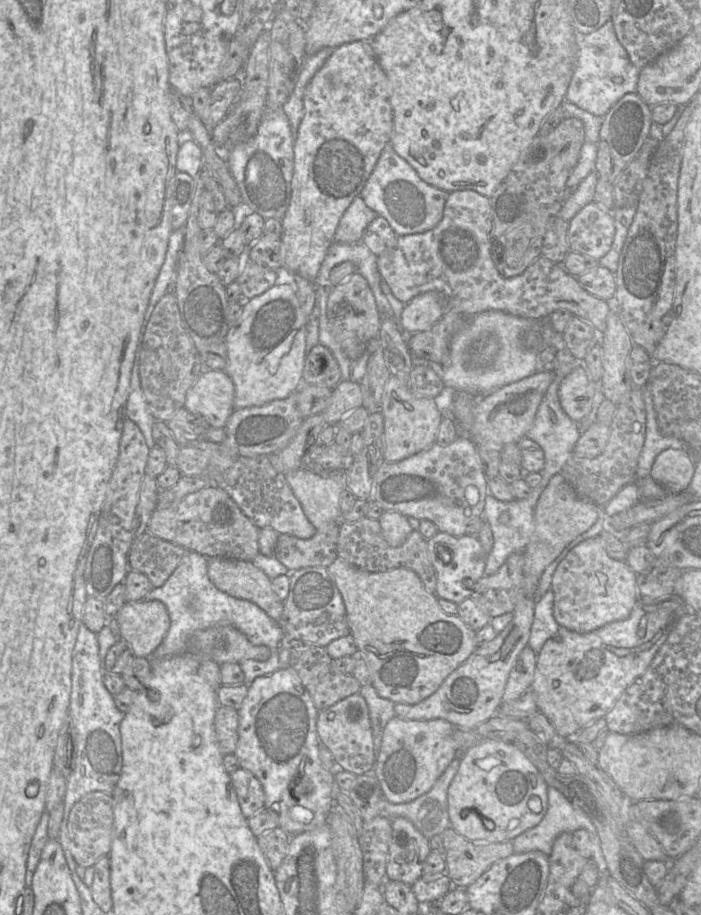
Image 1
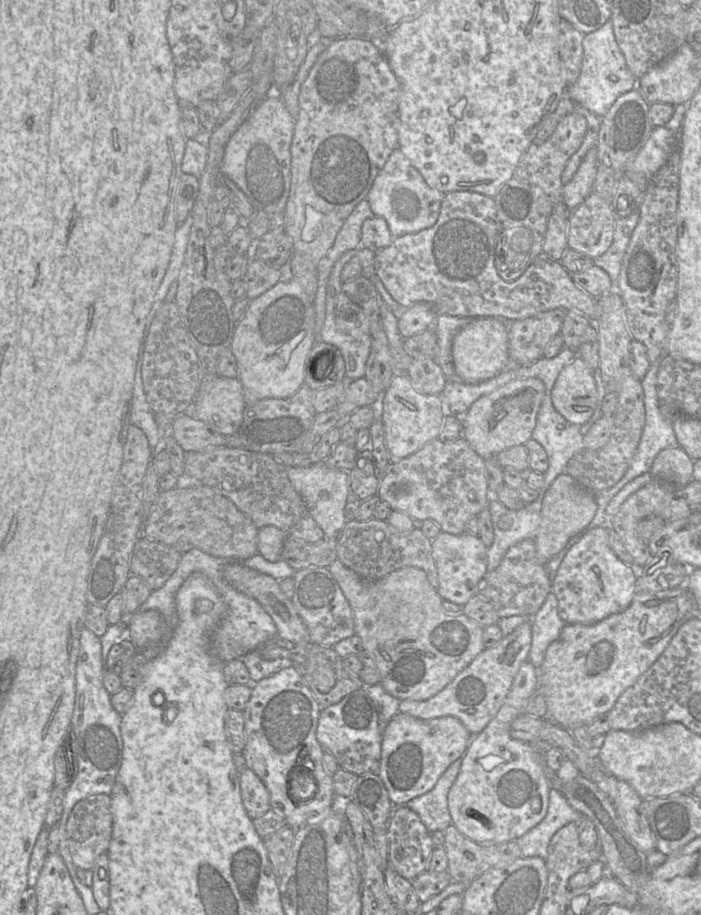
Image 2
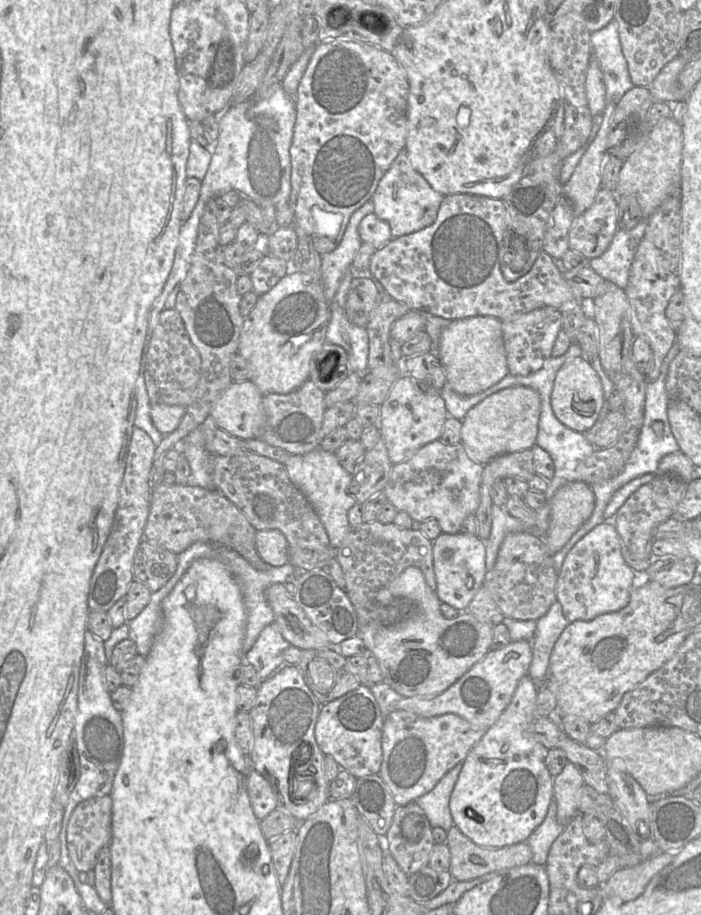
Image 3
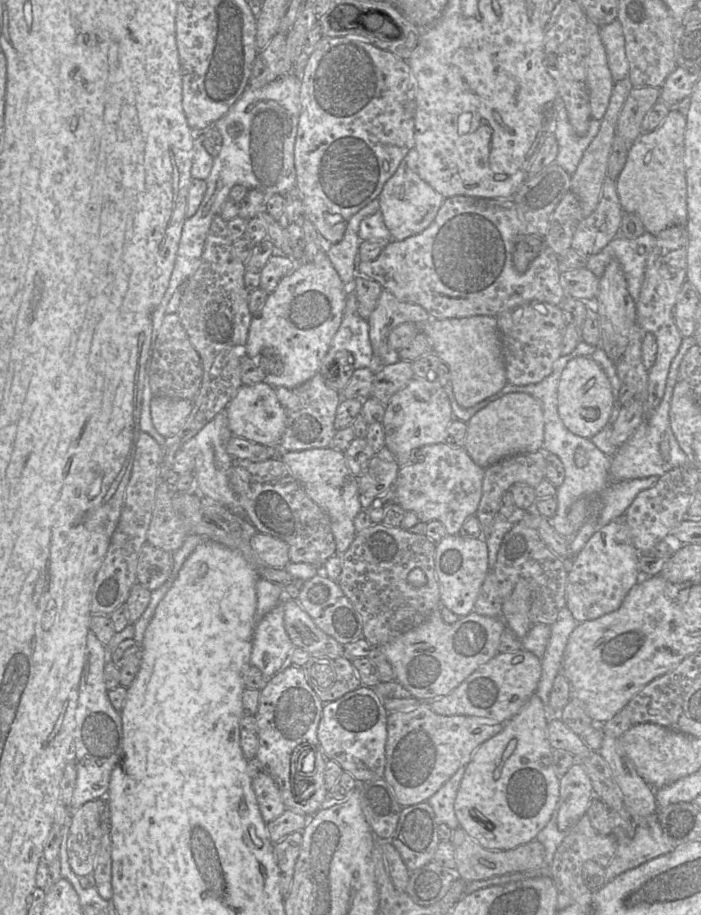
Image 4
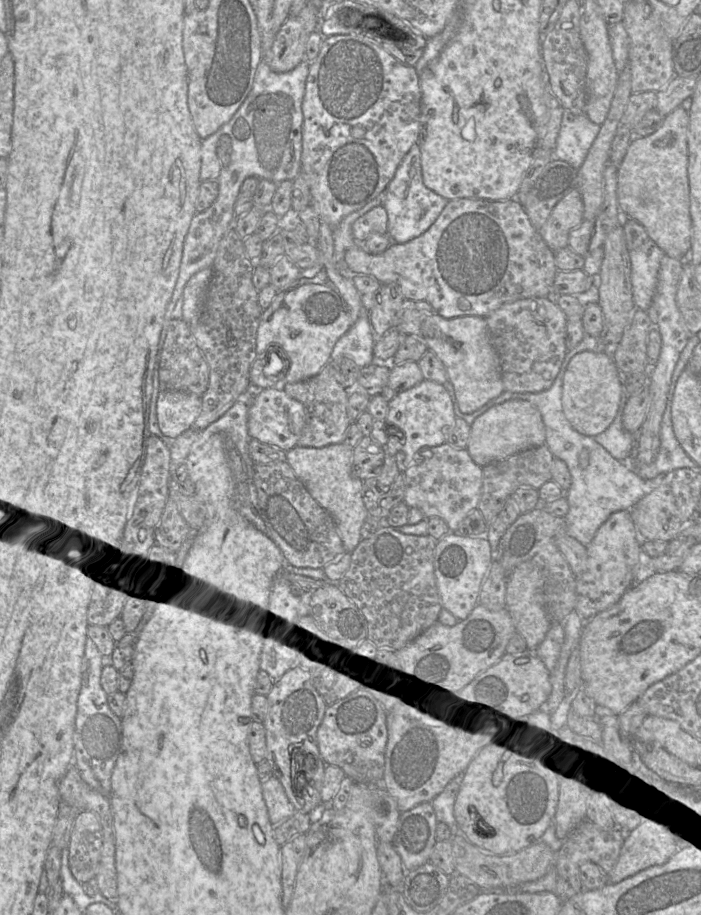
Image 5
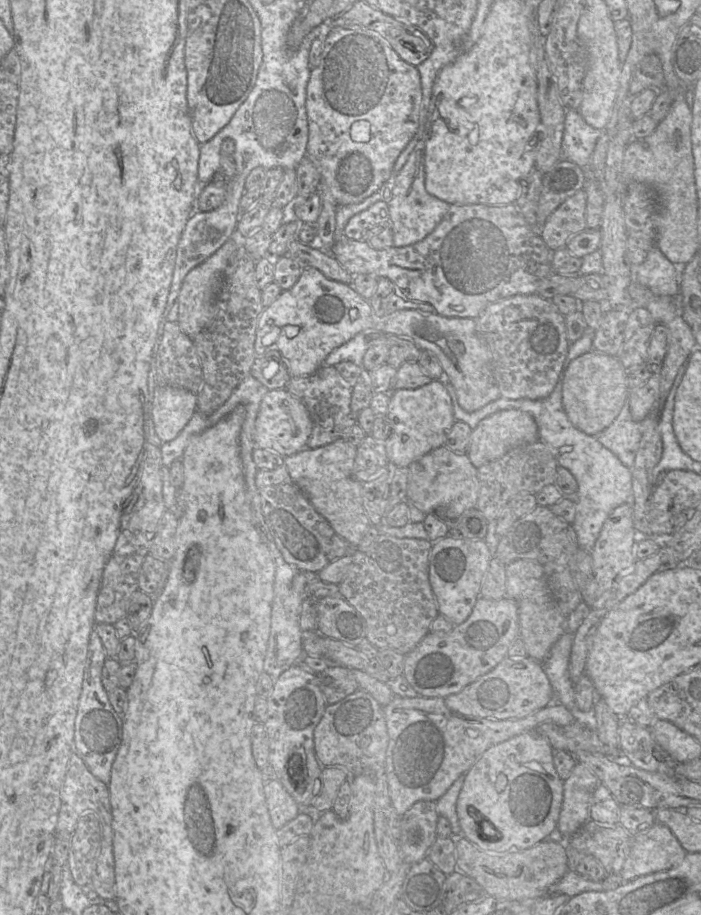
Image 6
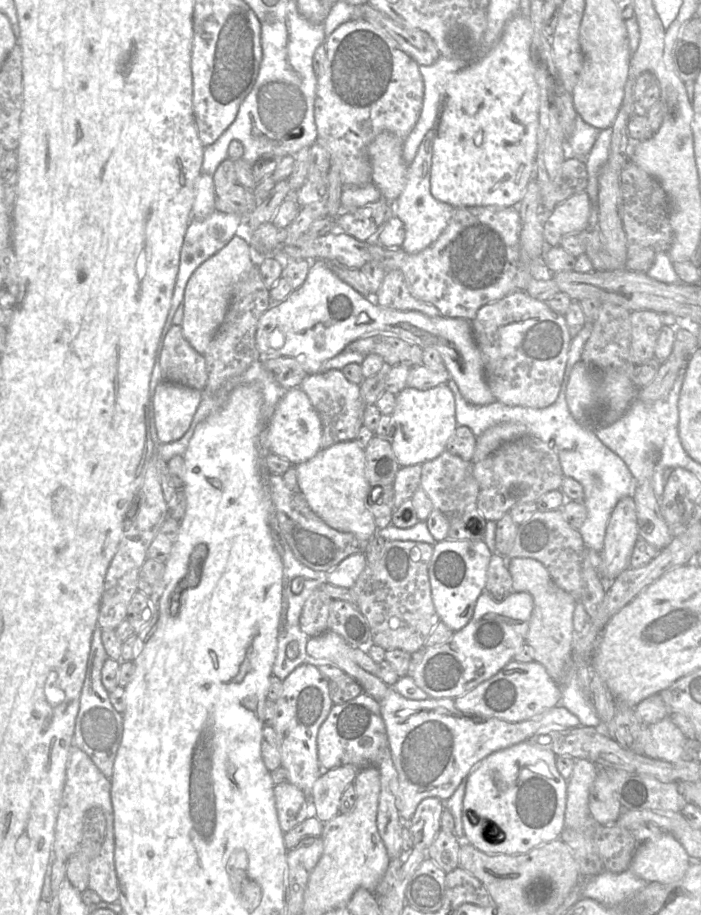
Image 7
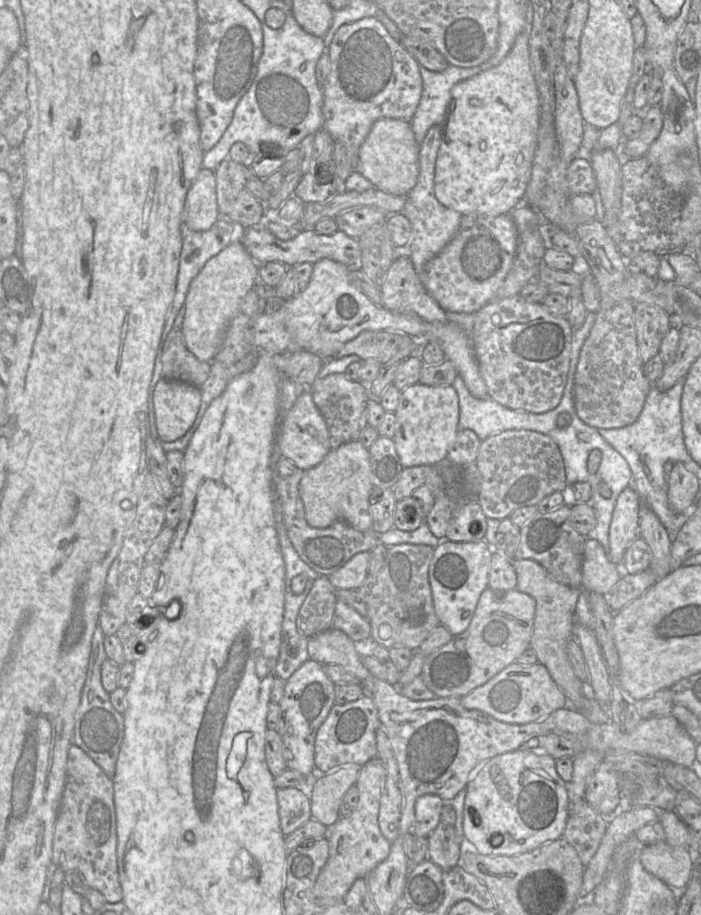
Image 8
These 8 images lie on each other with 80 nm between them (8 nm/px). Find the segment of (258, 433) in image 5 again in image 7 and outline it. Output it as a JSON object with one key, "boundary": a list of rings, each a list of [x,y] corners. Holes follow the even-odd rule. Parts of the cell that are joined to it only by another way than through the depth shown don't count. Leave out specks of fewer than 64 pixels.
{"boundary":[[[301,388],[287,389],[276,405],[267,426],[267,446],[271,453],[287,459],[292,466],[308,461],[321,449],[320,417]]]}

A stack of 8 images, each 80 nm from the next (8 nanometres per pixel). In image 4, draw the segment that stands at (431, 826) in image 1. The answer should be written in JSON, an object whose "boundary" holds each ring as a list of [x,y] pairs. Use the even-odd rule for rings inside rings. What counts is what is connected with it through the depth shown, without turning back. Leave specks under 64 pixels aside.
{"boundary":[[[466,766],[459,768],[427,802],[432,807],[438,823],[446,824],[452,831],[459,827],[454,811],[454,802],[465,773]]]}

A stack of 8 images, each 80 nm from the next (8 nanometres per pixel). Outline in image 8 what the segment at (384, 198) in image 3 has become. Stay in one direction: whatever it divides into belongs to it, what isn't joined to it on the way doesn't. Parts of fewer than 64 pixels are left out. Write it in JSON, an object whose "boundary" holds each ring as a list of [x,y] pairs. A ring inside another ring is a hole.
{"boundary":[[[438,125],[432,126],[422,143],[419,150],[419,175],[416,185],[406,195],[406,203],[401,212],[408,218],[412,236],[408,247],[404,250],[409,253],[414,269],[419,274],[424,265],[449,243],[454,237],[460,226],[461,214],[445,207],[435,197],[434,176],[435,163],[440,146],[440,130]]]}

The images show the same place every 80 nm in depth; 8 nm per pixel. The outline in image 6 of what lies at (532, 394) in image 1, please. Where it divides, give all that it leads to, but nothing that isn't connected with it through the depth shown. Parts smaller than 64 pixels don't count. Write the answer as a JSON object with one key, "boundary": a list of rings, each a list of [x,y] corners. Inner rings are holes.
{"boundary":[[[516,409],[501,410],[482,419],[472,430],[468,457],[471,463],[480,466],[501,458],[510,449],[540,440],[537,424],[527,412]]]}

